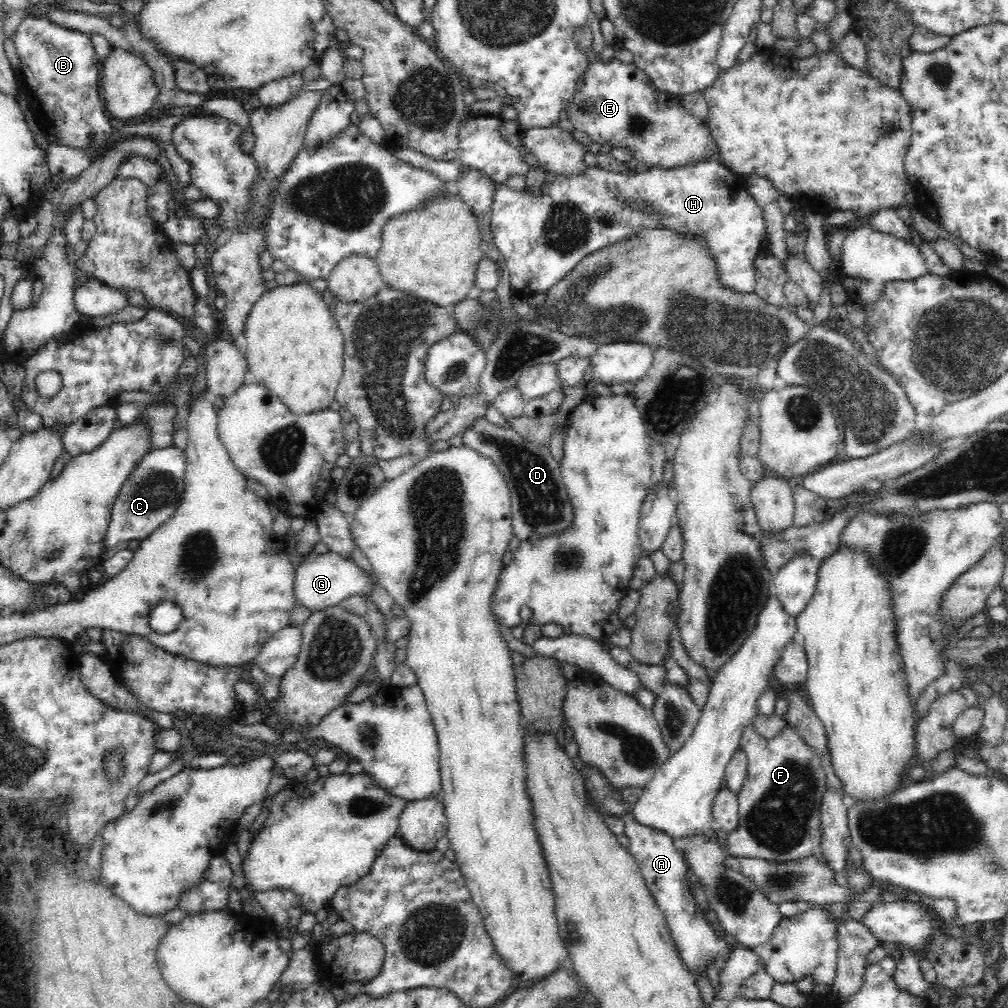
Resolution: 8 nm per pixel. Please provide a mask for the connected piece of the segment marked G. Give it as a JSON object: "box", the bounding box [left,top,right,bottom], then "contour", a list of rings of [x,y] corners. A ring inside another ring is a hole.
{"box":[294,550,374,612],"contour":[[[330,550],[324,554],[310,552],[295,567],[294,599],[311,612],[337,608],[337,605],[348,596],[370,596],[372,588],[374,588],[372,575],[362,571],[350,557]]]}

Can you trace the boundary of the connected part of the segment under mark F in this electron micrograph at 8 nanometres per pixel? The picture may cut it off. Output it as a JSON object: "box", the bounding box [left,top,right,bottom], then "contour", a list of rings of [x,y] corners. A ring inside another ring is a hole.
{"box":[724,724,827,865],"contour":[[[786,724],[772,739],[764,739],[754,731],[752,725],[746,725],[742,732],[742,748],[747,754],[748,768],[746,781],[737,795],[740,822],[732,832],[724,838],[728,856],[738,858],[762,858],[768,861],[788,862],[815,856],[826,865],[826,857],[822,853],[820,838],[821,802],[827,792],[827,777],[822,767],[820,754],[815,748],[808,746],[792,726]]]}

